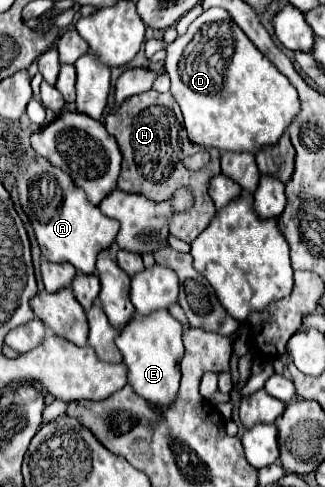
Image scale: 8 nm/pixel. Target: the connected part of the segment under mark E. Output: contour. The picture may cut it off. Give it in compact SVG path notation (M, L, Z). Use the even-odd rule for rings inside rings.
M155 311L155 315L135 317L127 327L121 329L115 339L119 351L123 353L123 361L129 369L129 385L133 391L145 401L161 407L169 407L177 399L179 389L179 363L183 359L183 339L181 339L181 323L169 315L169 311Z

